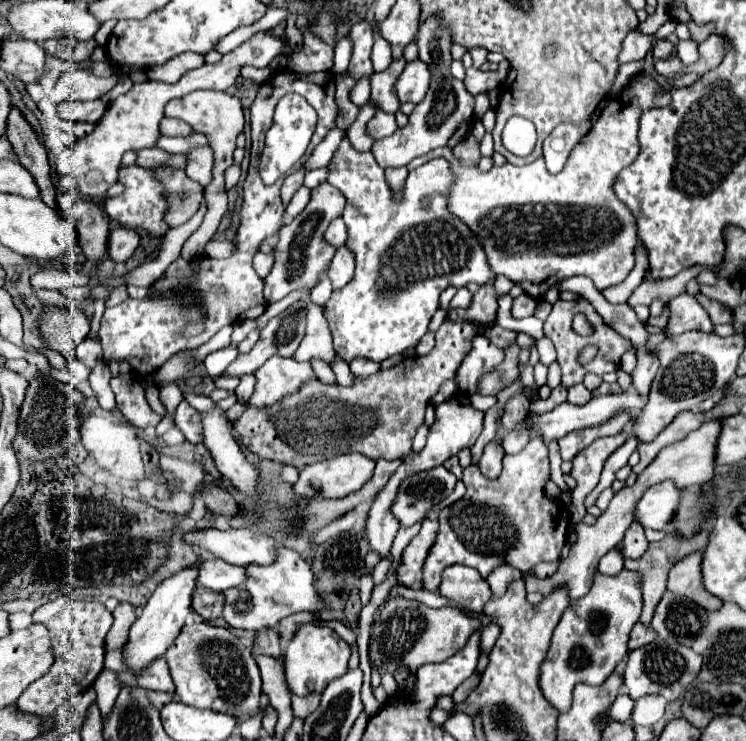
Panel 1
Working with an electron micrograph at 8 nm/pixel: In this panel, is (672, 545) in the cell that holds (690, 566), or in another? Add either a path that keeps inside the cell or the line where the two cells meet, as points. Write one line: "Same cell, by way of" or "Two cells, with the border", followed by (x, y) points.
Two cells, with the border (667, 591), (667, 579), (670, 570), (674, 567), (674, 564), (677, 564), (680, 560), (683, 560), (686, 556), (689, 556), (691, 553), (700, 552)

